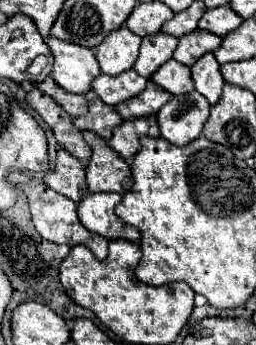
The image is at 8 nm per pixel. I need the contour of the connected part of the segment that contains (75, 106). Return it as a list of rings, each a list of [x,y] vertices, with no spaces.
[[[47,76],[43,82],[35,82],[35,88],[49,94],[65,112],[69,112],[73,118],[87,114],[87,100],[83,94],[69,94],[65,92],[51,76]]]

